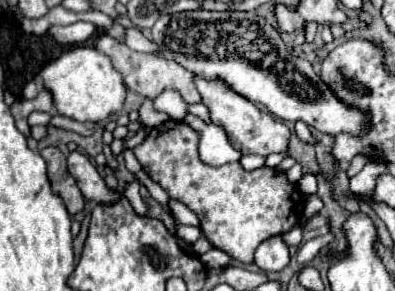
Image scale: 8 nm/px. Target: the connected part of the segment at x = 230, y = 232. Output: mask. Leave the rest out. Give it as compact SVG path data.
M166 121L154 127L144 143L134 147L134 155L172 199L182 201L198 215L200 229L212 247L224 249L242 263L252 263L254 251L262 241L290 231L302 217L304 195L296 189L296 183L288 181L286 171L276 171L274 167L246 171L240 163L210 167L198 157L198 133L184 121Z

